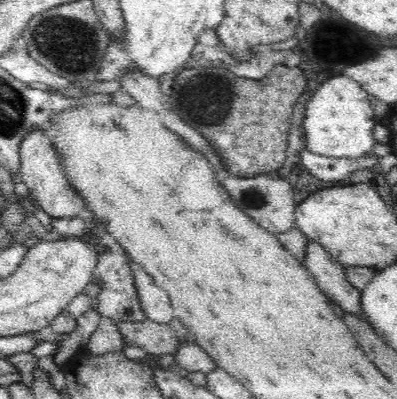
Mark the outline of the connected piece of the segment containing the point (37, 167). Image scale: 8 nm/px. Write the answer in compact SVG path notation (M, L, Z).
M33 129L20 145L20 175L23 183L28 187L30 195L38 203L41 210L51 218L71 219L83 213L86 201L72 188L64 176L60 157L56 155L52 136L42 129Z

